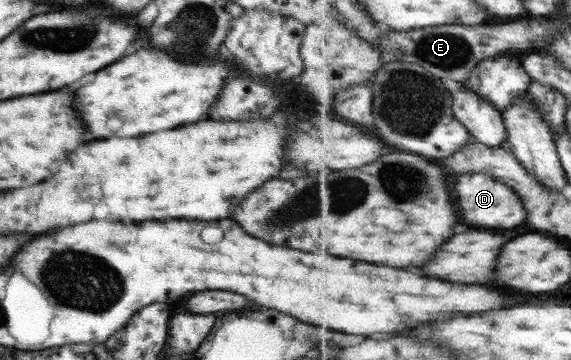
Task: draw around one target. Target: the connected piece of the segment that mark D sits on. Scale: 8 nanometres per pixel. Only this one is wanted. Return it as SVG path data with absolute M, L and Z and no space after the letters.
M466 173L456 179L455 190L459 198L461 221L485 229L513 229L527 219L525 202L511 186L497 180L488 173Z

